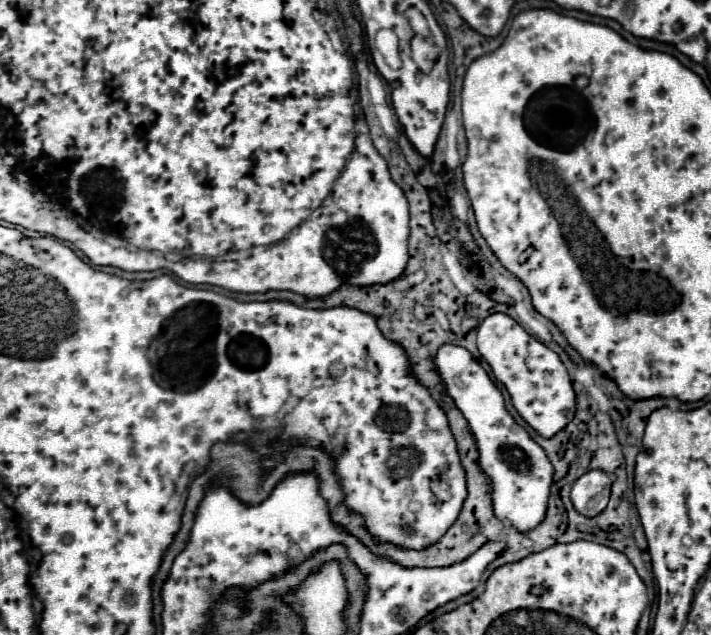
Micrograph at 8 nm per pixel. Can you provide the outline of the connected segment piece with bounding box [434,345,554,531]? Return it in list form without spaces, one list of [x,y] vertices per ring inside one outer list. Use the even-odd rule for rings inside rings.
[[[442,345],[434,355],[434,369],[446,387],[446,395],[468,421],[470,433],[476,441],[480,471],[488,477],[492,489],[494,513],[500,521],[506,521],[516,529],[534,529],[546,515],[546,501],[554,475],[544,449],[536,445],[528,431],[522,429],[504,409],[500,389],[464,347]]]

